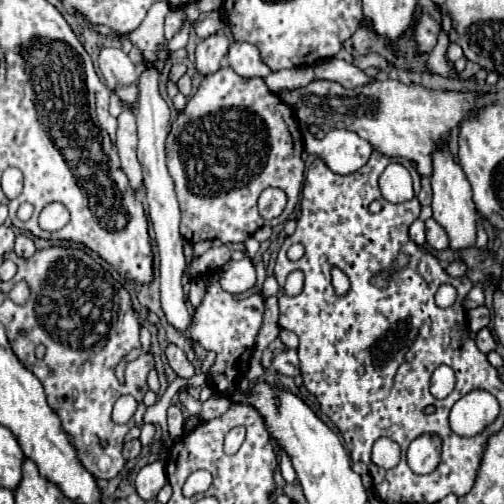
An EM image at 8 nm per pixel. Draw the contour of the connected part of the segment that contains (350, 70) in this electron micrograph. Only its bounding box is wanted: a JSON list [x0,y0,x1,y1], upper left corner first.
[313,58,373,88]

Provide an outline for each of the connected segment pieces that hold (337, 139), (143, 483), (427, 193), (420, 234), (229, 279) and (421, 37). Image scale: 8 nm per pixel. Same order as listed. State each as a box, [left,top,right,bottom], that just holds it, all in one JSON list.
[[303,128,373,176],[135,460,167,500],[417,176,432,206],[409,220,425,246],[219,256,255,294],[415,12,439,52]]

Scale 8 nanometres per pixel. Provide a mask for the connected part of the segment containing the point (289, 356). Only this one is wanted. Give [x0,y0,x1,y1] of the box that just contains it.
[273,350,301,376]

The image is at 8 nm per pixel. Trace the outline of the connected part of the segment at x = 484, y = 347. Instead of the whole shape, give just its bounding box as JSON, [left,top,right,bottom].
[475,328,495,354]

